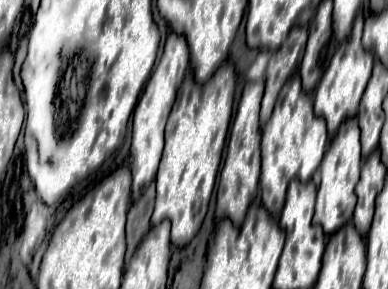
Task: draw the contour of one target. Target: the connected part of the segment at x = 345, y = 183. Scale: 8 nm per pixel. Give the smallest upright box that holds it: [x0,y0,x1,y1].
[314,119,362,233]

